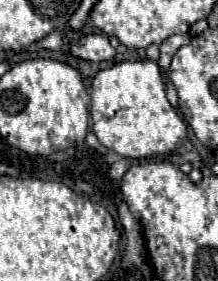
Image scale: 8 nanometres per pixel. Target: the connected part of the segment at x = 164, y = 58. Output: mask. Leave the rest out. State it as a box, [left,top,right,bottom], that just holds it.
[159,34,191,68]

